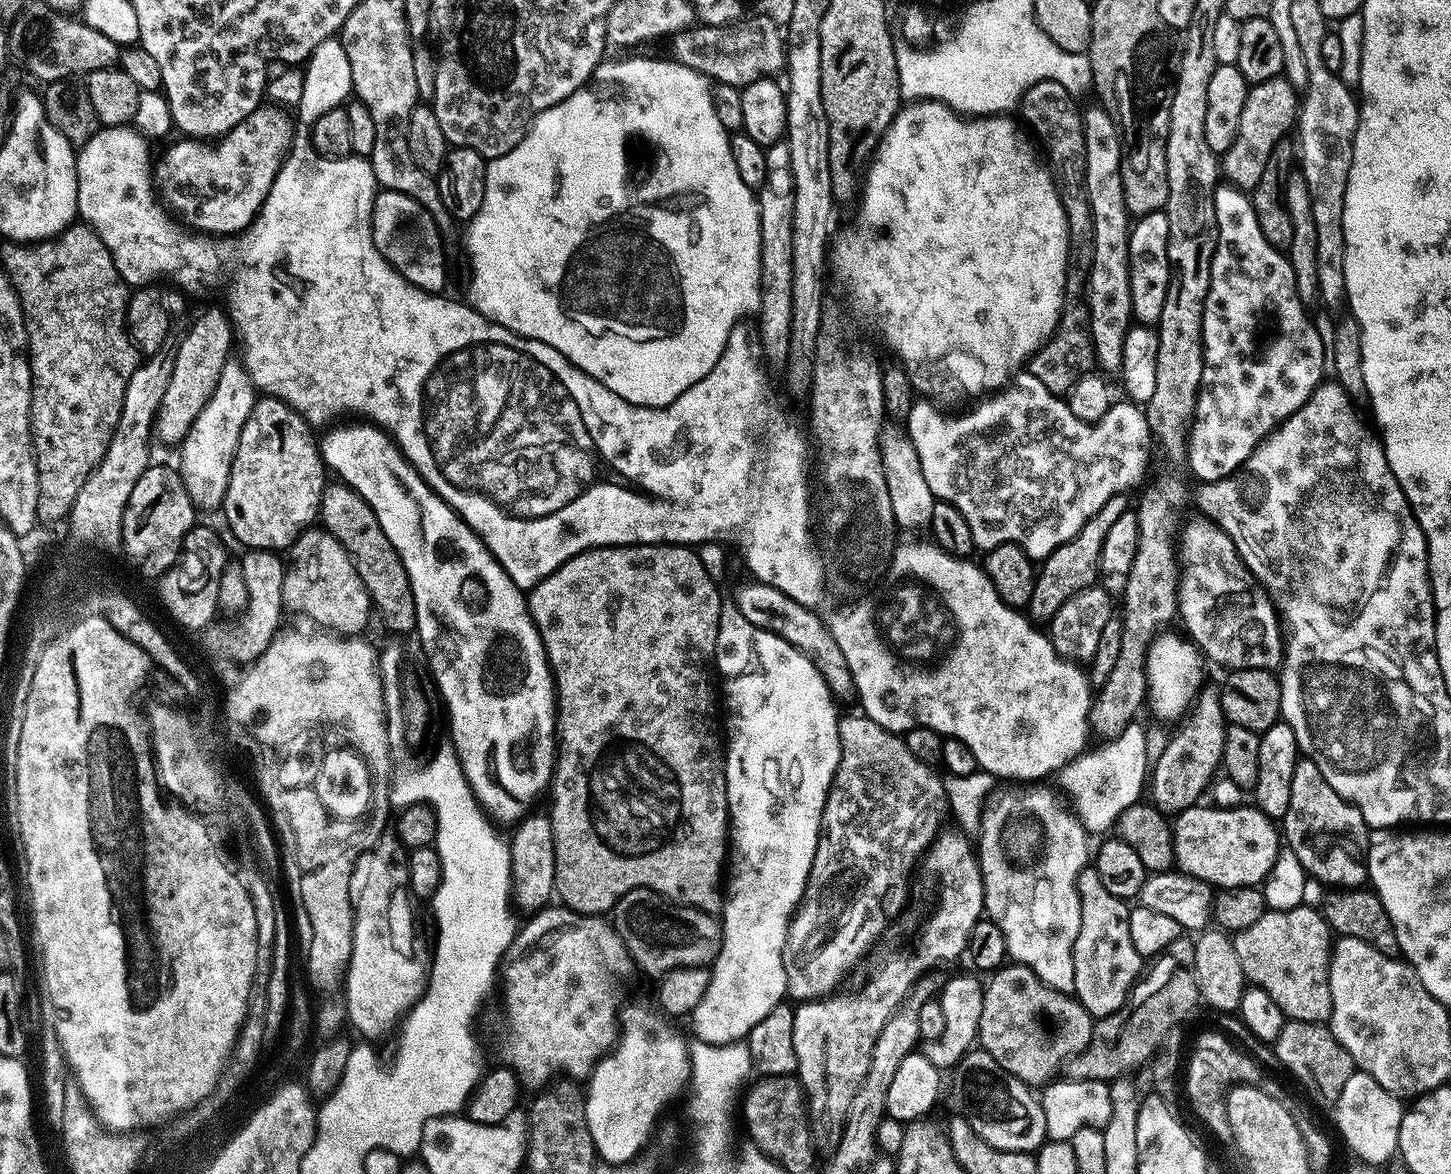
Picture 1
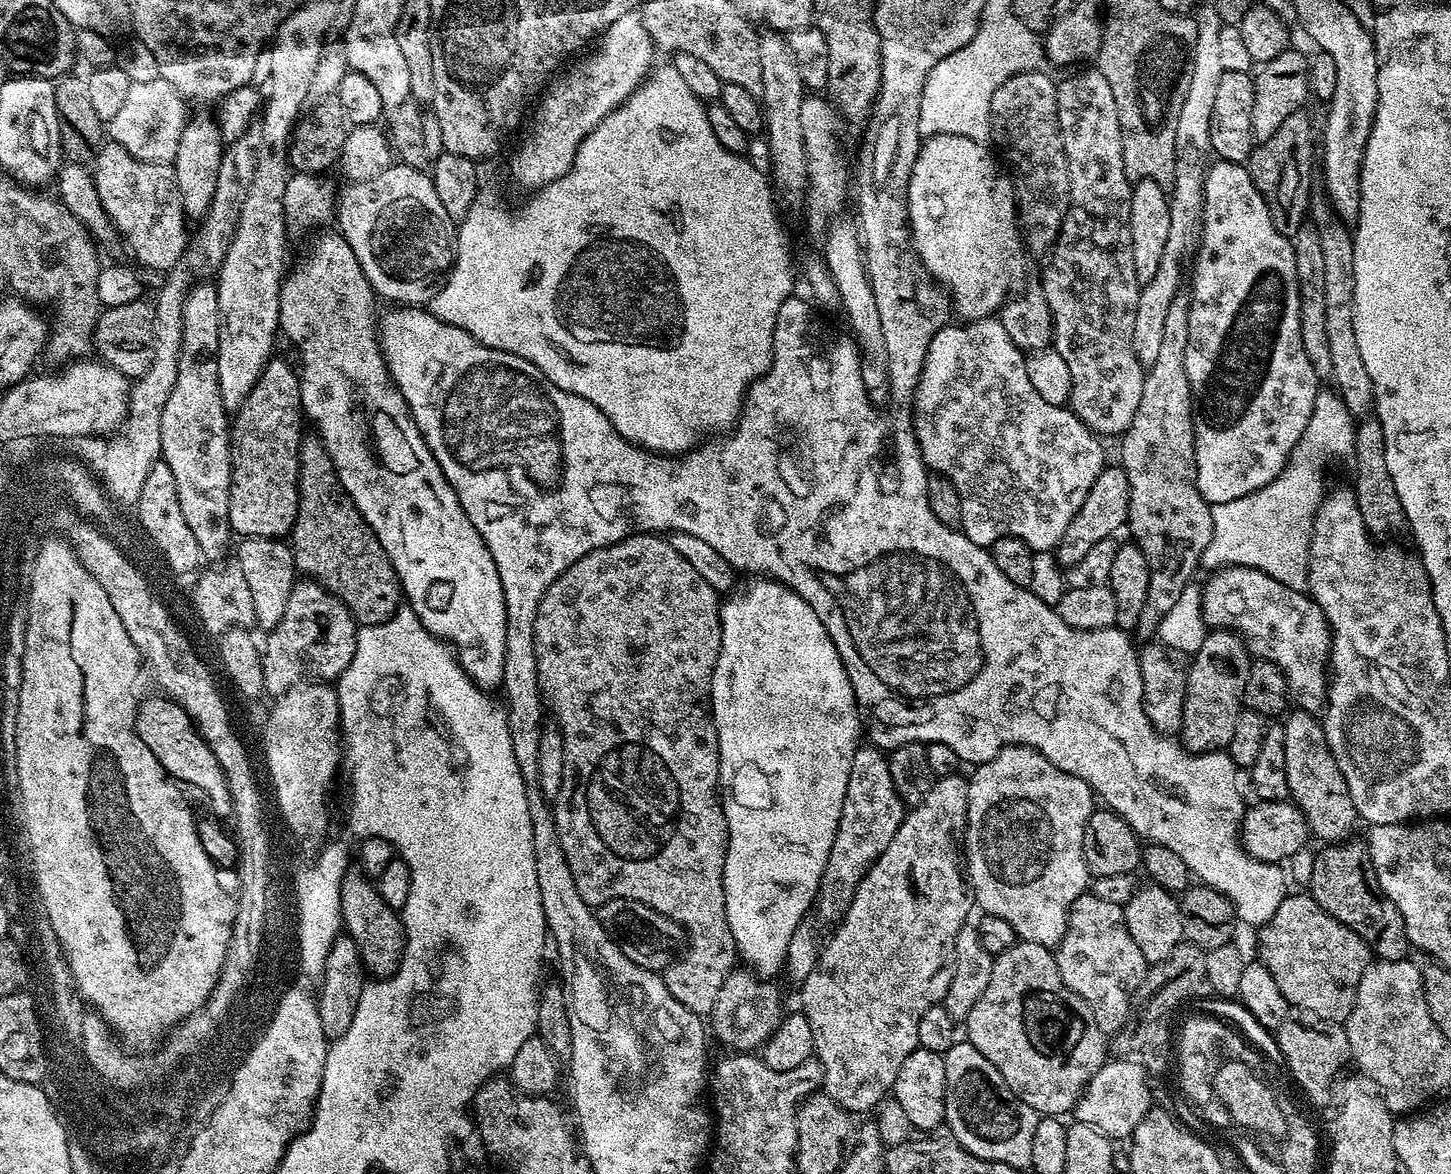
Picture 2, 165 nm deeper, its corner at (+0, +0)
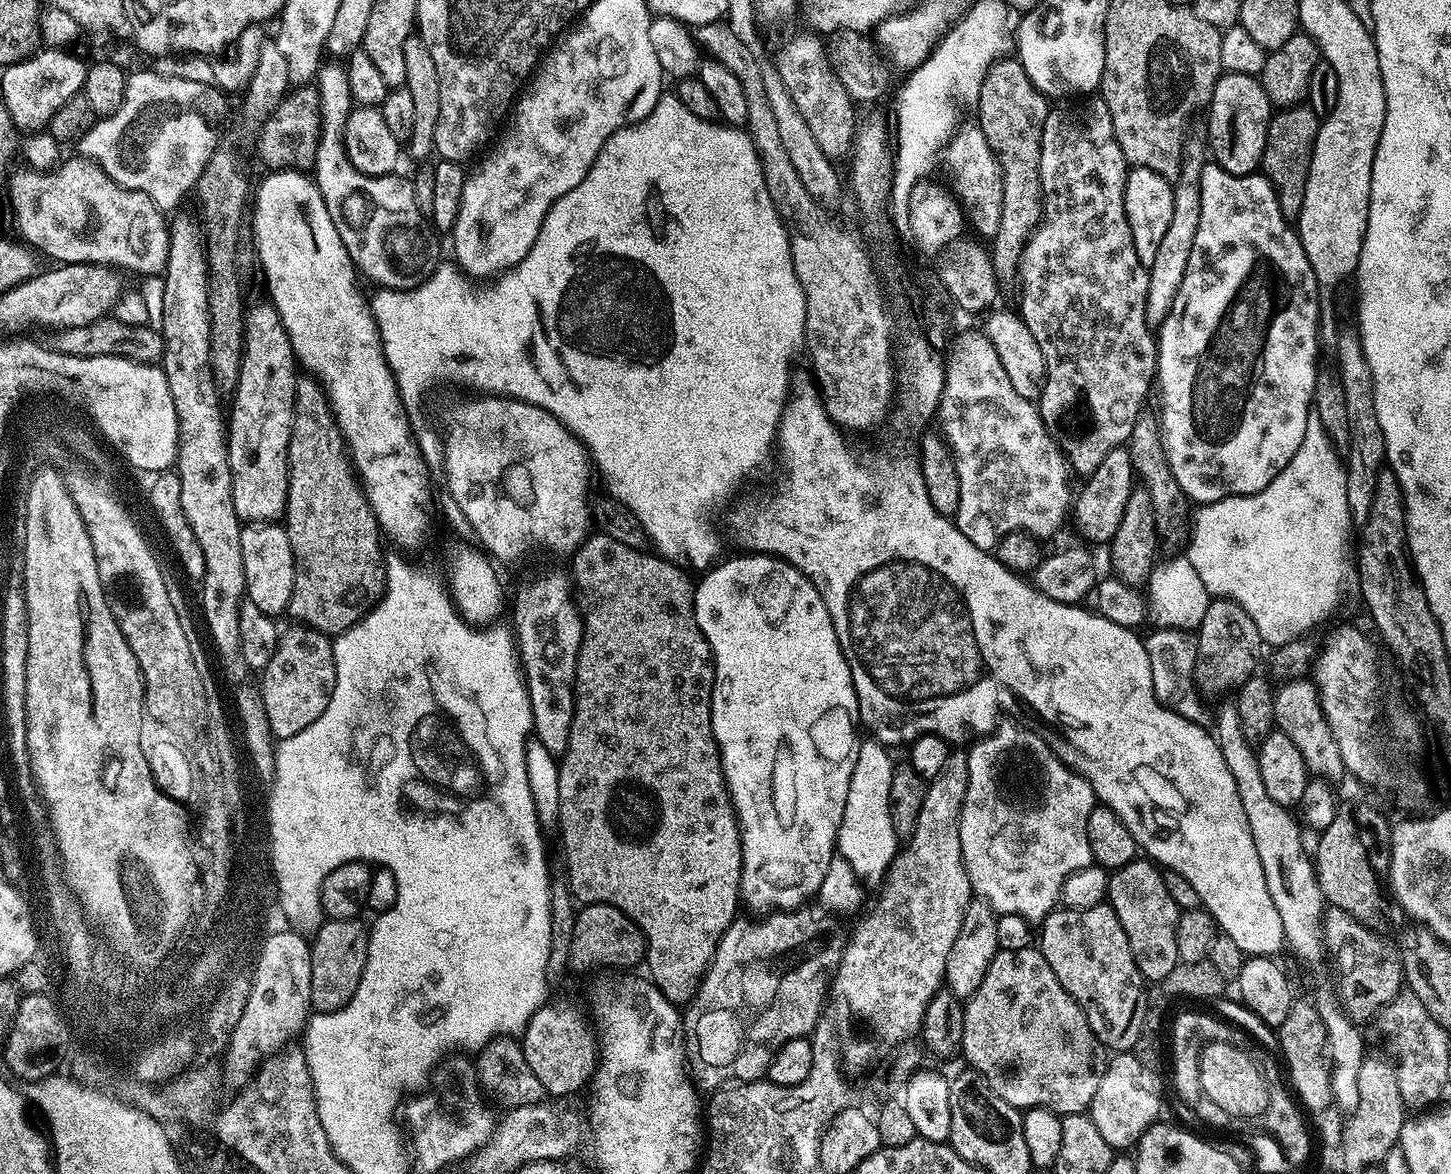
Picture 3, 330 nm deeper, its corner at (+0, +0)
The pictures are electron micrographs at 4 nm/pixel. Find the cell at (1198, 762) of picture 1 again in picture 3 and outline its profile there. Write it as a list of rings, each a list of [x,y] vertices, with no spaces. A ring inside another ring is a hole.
[[[1216,598],[1206,610],[1206,618],[1198,625],[1199,665],[1198,676],[1212,692],[1222,692],[1226,688],[1239,689],[1250,677],[1257,675],[1260,664],[1260,648],[1262,641],[1258,634],[1258,626],[1246,614],[1238,602]]]

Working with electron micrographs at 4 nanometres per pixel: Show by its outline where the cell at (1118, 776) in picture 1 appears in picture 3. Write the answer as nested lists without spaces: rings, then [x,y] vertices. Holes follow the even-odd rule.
[[[1168,626],[1145,637],[1147,658],[1151,664],[1151,678],[1154,683],[1155,697],[1161,705],[1172,708],[1175,713],[1194,721],[1196,725],[1209,729],[1214,722],[1210,708],[1206,708],[1198,696],[1196,677],[1199,665],[1199,639],[1176,626]]]

